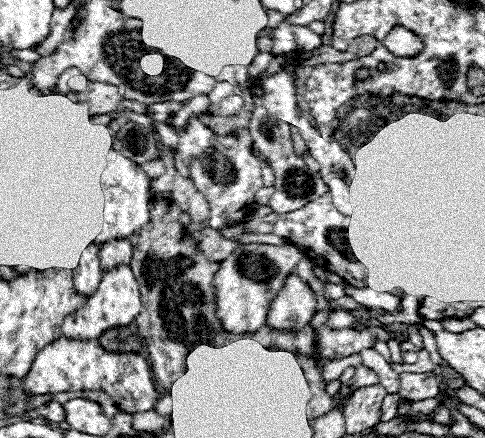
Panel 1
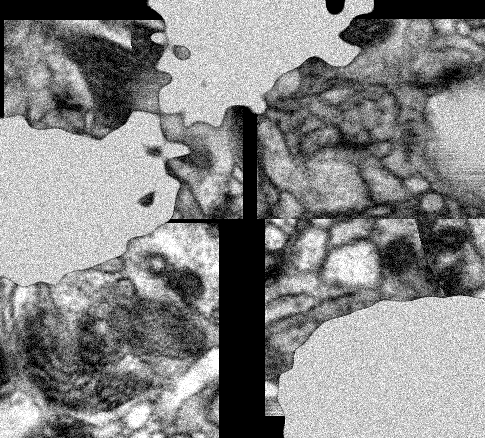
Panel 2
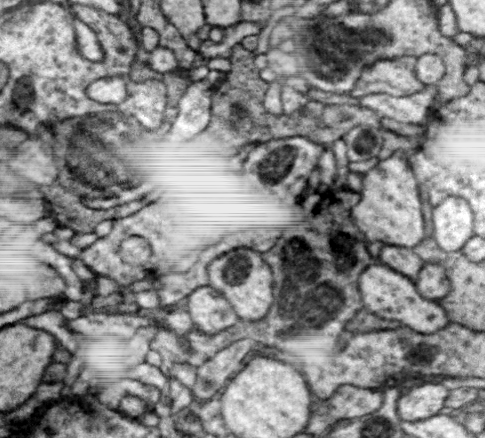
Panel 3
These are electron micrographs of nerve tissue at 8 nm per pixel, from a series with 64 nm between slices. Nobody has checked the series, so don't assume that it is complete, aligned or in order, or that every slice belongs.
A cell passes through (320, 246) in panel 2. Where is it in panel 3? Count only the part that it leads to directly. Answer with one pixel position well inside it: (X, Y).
(431, 283)

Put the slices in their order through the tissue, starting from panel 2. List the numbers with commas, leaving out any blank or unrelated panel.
2, 1, 3

